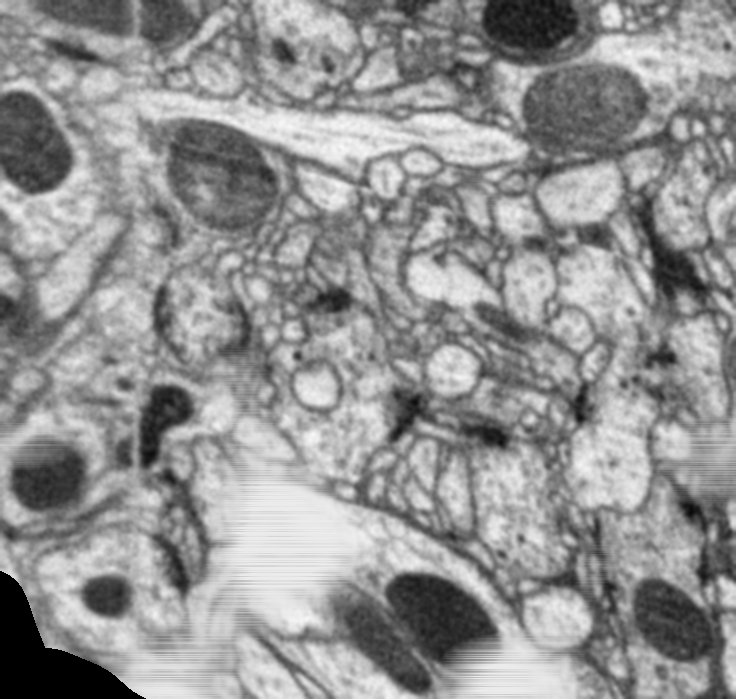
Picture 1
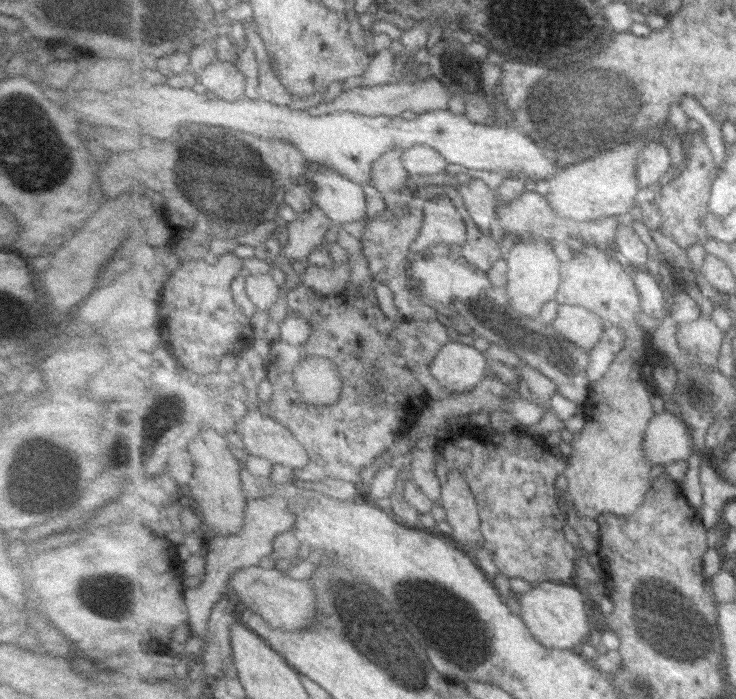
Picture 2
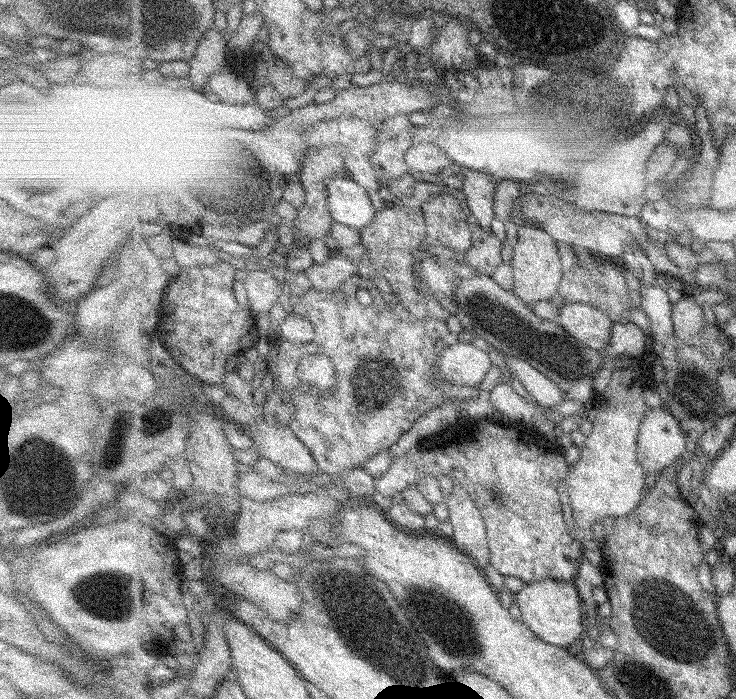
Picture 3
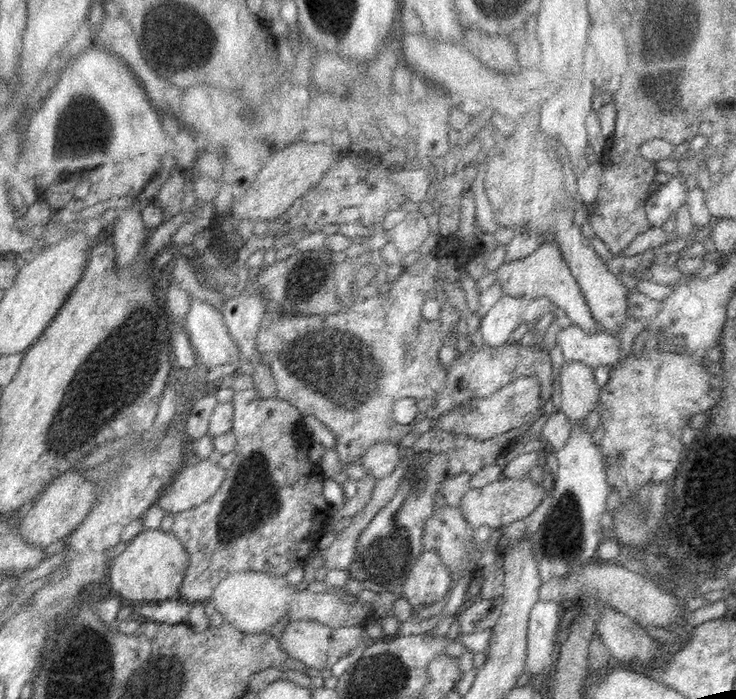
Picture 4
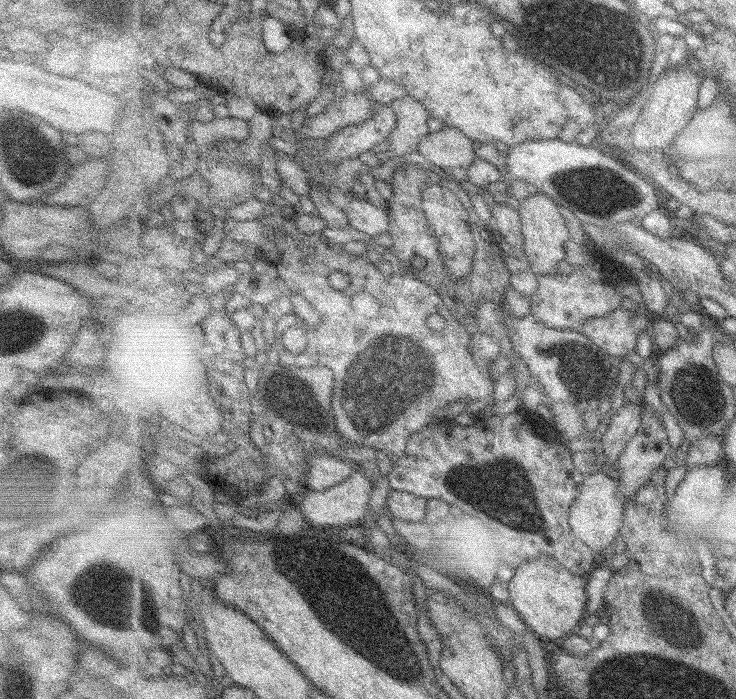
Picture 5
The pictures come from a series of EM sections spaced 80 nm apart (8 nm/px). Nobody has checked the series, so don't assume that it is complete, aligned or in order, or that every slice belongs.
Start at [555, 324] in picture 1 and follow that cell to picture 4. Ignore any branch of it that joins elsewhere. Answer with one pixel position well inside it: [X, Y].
[428, 582]

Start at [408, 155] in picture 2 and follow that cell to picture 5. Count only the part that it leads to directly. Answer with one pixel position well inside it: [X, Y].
[450, 148]

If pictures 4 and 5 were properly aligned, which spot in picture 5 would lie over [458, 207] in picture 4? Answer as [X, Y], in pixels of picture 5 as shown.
[242, 237]

